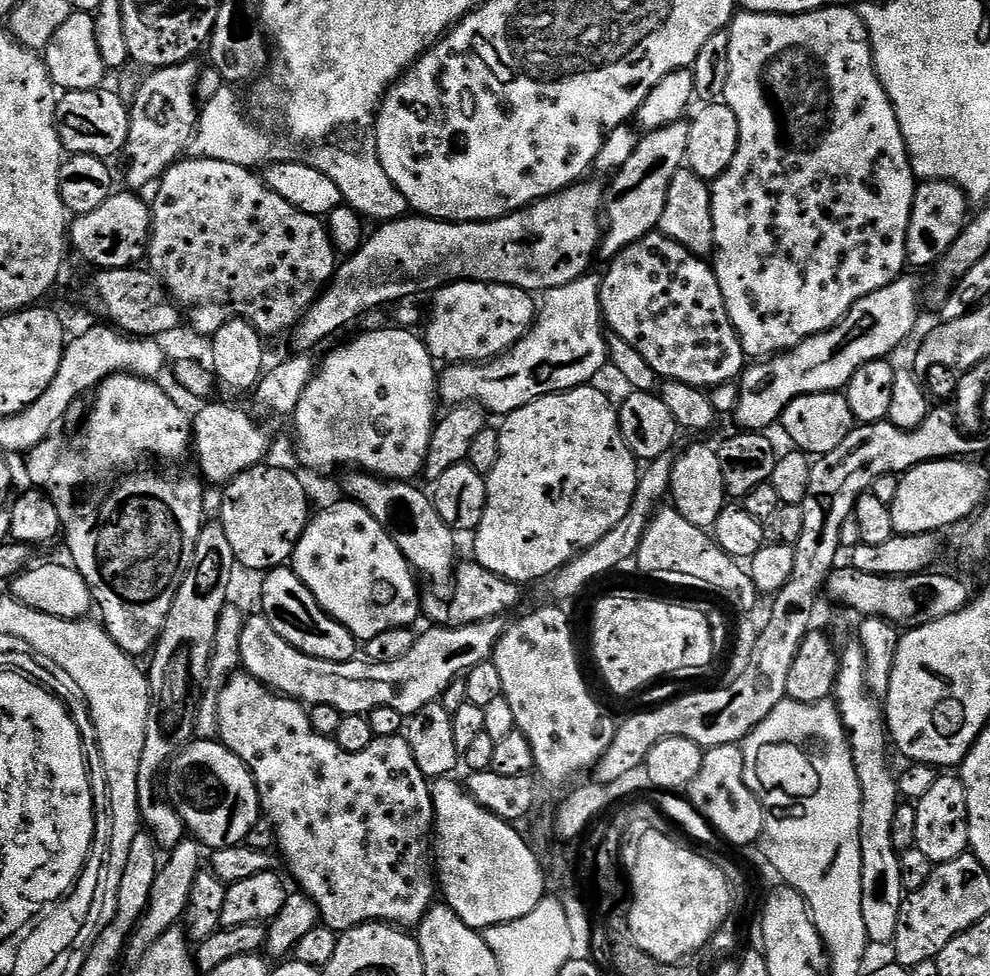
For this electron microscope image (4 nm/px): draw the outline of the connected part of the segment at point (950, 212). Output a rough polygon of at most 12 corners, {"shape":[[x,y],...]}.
{"shape":[[948,180],[917,183],[907,263],[931,269],[970,219]]}

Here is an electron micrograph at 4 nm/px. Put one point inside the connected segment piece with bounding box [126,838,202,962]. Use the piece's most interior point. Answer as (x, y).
(170, 895)

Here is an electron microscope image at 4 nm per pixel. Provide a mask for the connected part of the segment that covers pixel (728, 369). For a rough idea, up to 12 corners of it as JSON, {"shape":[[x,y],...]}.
{"shape":[[668,236],[602,272],[600,315],[657,377],[744,371],[713,265]]}

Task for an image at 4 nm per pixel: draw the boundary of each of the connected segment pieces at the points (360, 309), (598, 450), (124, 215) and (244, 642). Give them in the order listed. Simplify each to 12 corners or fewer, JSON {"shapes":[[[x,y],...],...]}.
{"shapes":[[[605,189],[509,216],[405,214],[339,265],[290,333],[359,316],[455,280],[543,294],[589,271]],[[591,386],[499,425],[475,563],[547,581],[610,534],[638,461]],[[132,190],[70,224],[93,269],[145,259],[152,209]],[[262,614],[243,671],[305,706],[413,716],[490,660],[503,619],[429,627],[398,662],[299,652]]]}

